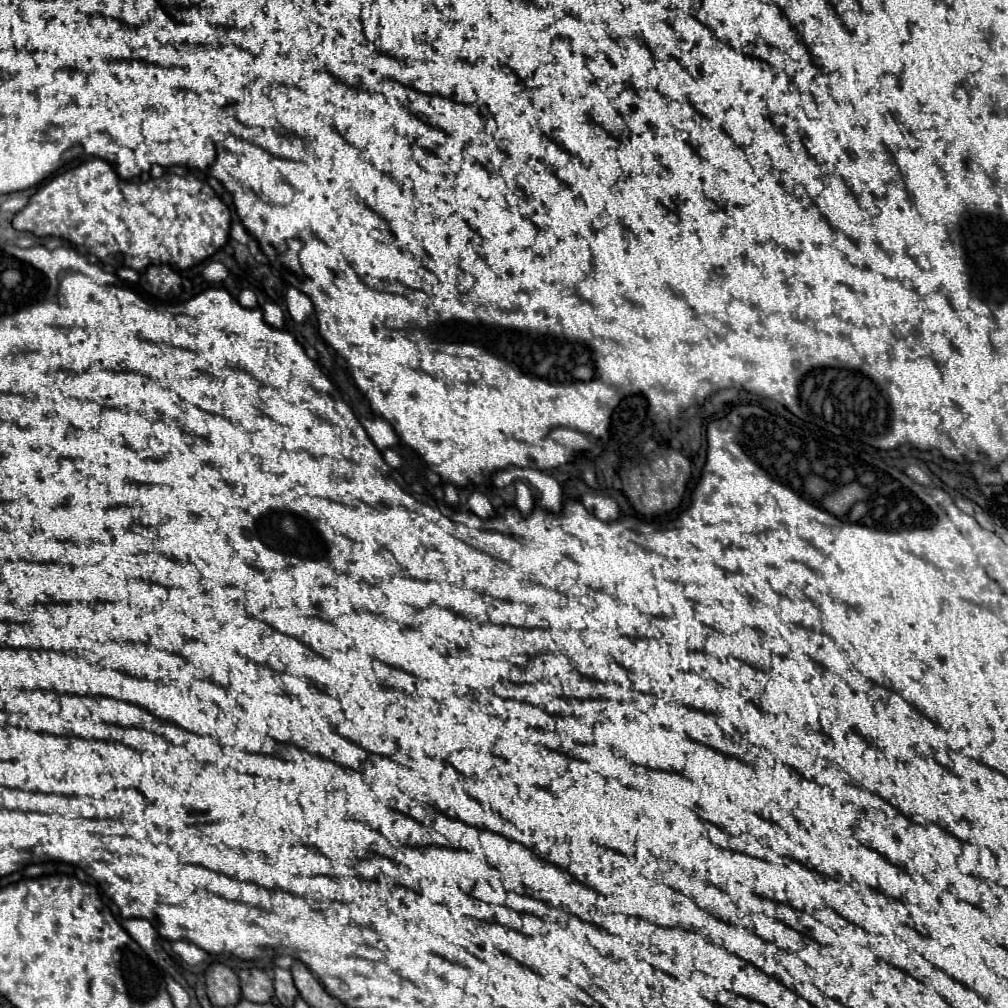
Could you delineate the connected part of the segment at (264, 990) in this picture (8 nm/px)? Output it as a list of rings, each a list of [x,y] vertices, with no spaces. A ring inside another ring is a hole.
[[[249,968],[239,972],[243,998],[249,1002],[269,1002],[273,998],[273,980],[259,968]]]

